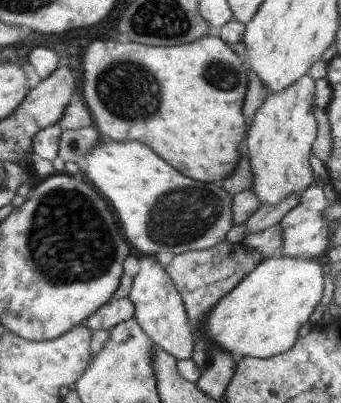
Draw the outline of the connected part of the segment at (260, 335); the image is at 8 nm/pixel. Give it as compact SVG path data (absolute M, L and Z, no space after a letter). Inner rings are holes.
M271 256L249 272L230 292L225 293L212 312L203 320L203 334L229 352L234 358L244 356L254 358L270 358L290 350L300 336L298 330L309 323L314 309L320 303L324 290L324 272L322 265L312 259Z

